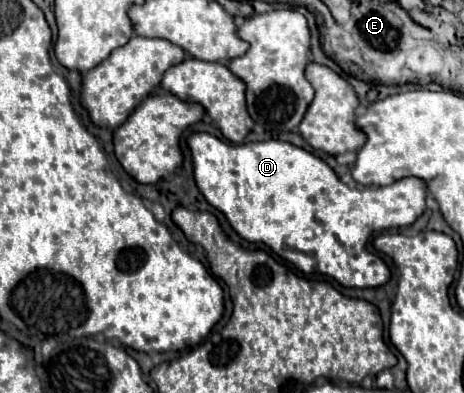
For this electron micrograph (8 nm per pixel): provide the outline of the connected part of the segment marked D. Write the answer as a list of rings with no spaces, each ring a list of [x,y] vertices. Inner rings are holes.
[[[195,133],[193,137],[189,137],[187,141],[189,149],[191,149],[191,157],[193,157],[193,169],[195,169],[195,181],[197,181],[197,187],[199,191],[205,195],[205,199],[215,207],[219,209],[227,221],[231,223],[231,227],[247,241],[251,243],[265,243],[269,249],[273,249],[279,257],[283,257],[285,261],[293,263],[299,271],[303,273],[319,273],[319,275],[327,275],[331,279],[335,279],[337,283],[345,285],[345,287],[379,287],[379,285],[385,285],[389,279],[391,279],[391,271],[389,267],[385,265],[385,261],[371,253],[365,245],[369,243],[371,235],[373,235],[373,229],[397,229],[397,227],[405,227],[405,225],[411,225],[415,223],[415,219],[425,211],[425,197],[427,197],[427,183],[423,179],[415,179],[415,177],[405,177],[401,181],[395,181],[393,185],[387,185],[387,187],[361,187],[361,189],[351,189],[349,185],[345,185],[337,173],[327,165],[323,163],[319,157],[315,157],[313,153],[301,149],[301,147],[295,147],[287,141],[261,141],[261,143],[241,143],[241,145],[235,145],[235,143],[227,143],[227,141],[221,141],[219,137],[211,135],[211,133]]]

